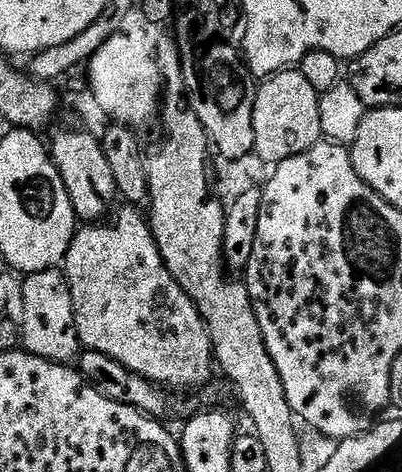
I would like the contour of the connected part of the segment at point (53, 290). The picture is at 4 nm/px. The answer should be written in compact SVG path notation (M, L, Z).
M55 268L29 275L21 283L22 320L20 319L20 346L28 354L46 358L50 362L70 364L80 353L78 333L74 330L72 296L66 283L66 275Z

